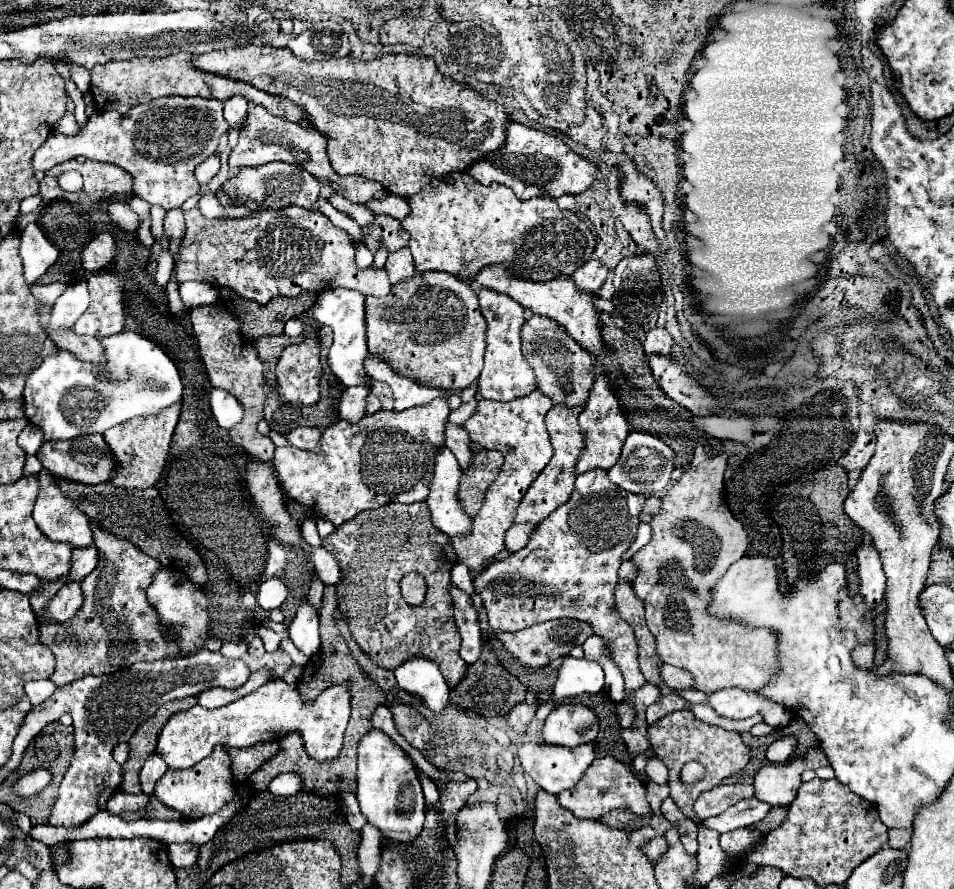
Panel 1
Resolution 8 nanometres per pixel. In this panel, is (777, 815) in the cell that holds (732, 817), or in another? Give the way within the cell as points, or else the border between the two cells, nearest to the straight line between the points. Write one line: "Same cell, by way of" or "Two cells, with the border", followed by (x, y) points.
Two cells, with the border (751, 827), (753, 824), (759, 823), (759, 820), (763, 820), (763, 818), (765, 818), (765, 816), (767, 816), (767, 814), (771, 811), (772, 807)

